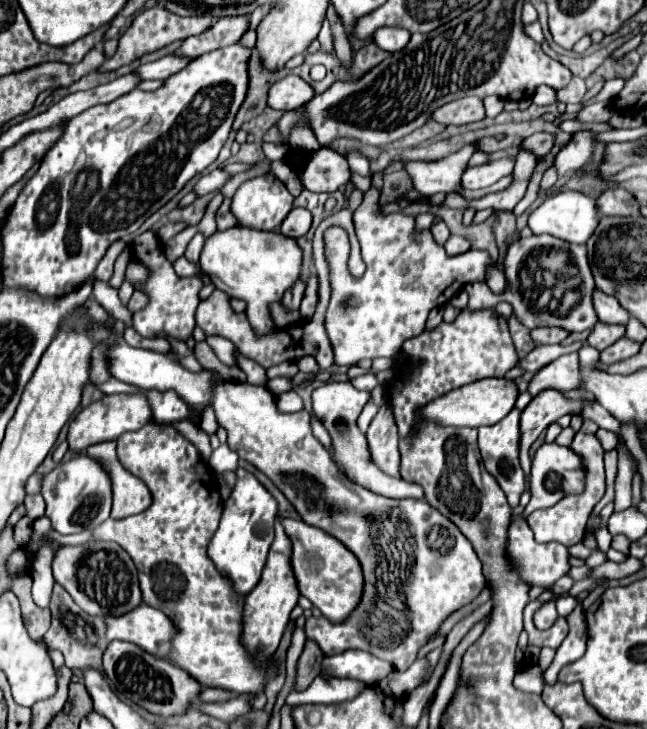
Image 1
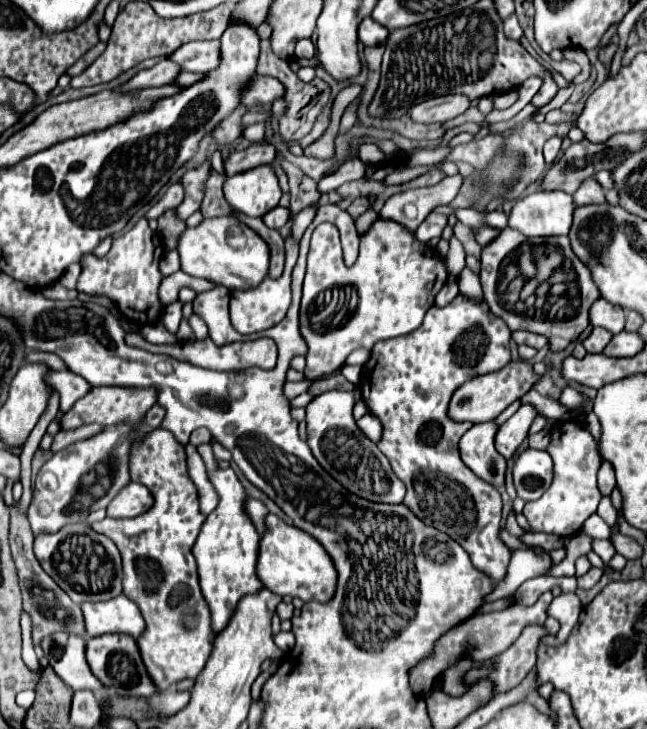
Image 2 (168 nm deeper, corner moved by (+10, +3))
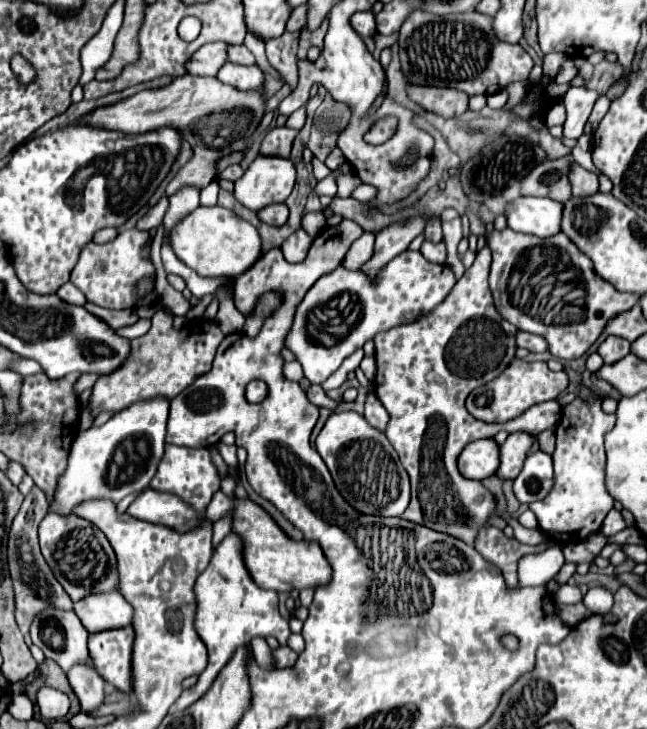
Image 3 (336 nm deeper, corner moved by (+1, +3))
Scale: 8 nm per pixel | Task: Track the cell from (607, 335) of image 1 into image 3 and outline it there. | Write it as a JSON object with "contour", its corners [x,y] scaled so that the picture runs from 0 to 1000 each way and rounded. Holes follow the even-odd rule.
{"contour":[[[941,460],[926,476],[923,476],[923,484],[932,490],[935,498],[951,498],[957,495],[960,490],[966,490],[972,484],[972,468],[969,465],[960,465],[960,462],[947,462]]]}

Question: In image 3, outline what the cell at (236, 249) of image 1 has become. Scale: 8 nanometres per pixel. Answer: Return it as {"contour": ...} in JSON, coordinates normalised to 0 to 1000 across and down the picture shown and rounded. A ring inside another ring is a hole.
{"contour":[[[304,284],[267,317],[264,336],[270,350],[311,380],[363,383],[388,369],[403,353],[403,325],[397,314],[345,284]]]}

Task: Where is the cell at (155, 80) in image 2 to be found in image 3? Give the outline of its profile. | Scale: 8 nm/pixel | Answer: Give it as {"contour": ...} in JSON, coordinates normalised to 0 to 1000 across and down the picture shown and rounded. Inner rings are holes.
{"contour":[[[320,59],[286,86],[292,103],[332,103],[348,86],[348,59]]]}

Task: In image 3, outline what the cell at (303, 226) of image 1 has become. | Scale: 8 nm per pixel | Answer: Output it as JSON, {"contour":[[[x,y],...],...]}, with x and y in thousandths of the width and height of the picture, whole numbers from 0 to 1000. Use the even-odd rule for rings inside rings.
{"contour":[[[440,278],[416,281],[413,287],[400,289],[400,300],[410,303],[413,309],[437,309],[444,306],[444,298],[447,298],[447,284]]]}

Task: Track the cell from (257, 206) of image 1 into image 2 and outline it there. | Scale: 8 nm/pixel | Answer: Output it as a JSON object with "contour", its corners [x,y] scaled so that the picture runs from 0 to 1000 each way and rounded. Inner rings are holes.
{"contour":[[[399,226],[349,243],[346,270],[365,289],[386,298],[405,298],[430,281],[436,262],[420,226]]]}

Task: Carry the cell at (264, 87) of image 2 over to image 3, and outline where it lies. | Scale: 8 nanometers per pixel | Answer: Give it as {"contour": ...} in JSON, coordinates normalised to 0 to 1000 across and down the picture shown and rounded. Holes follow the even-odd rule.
{"contour":[[[348,86],[338,100],[335,108],[342,114],[351,114],[363,122],[372,125],[400,125],[410,119],[410,103],[397,89],[385,89],[385,92],[372,92],[372,89],[357,89]]]}

